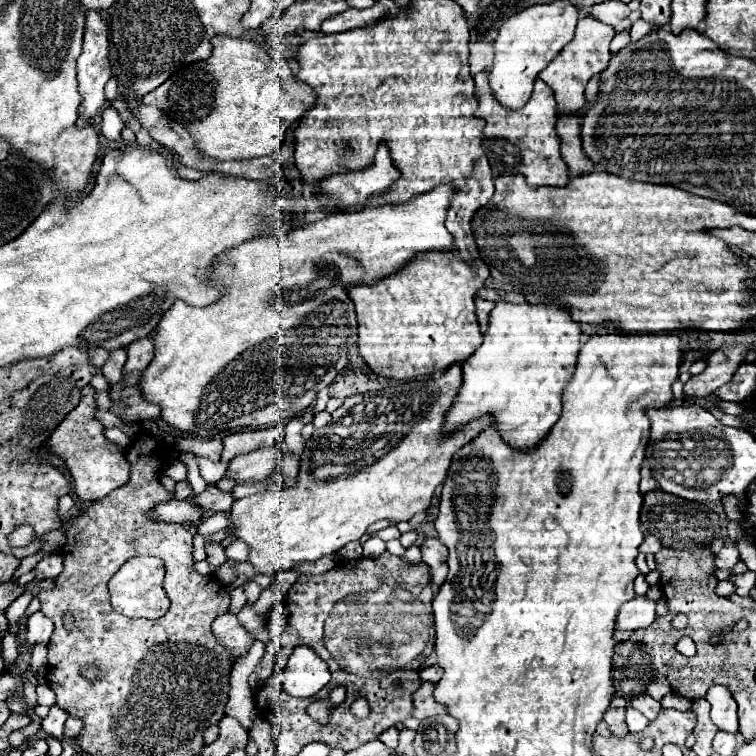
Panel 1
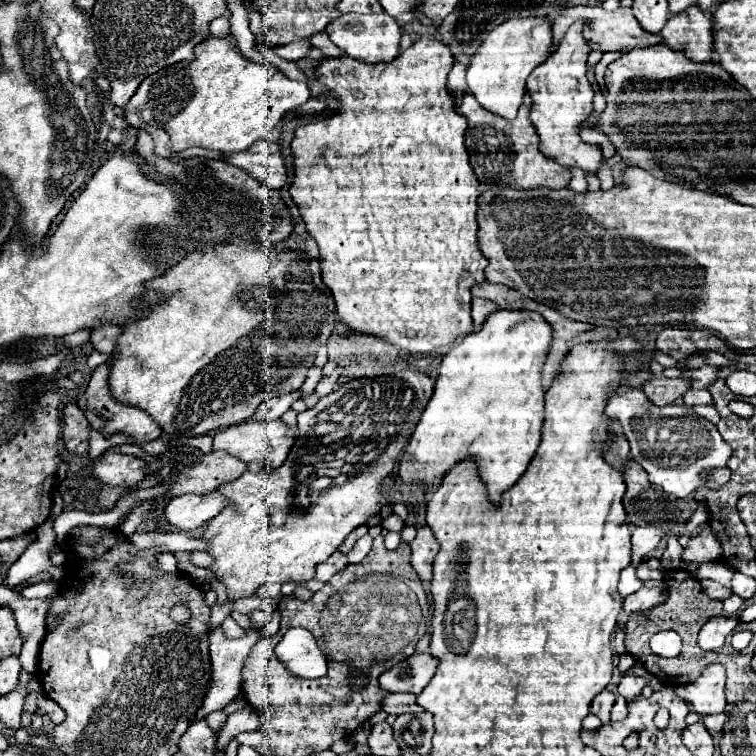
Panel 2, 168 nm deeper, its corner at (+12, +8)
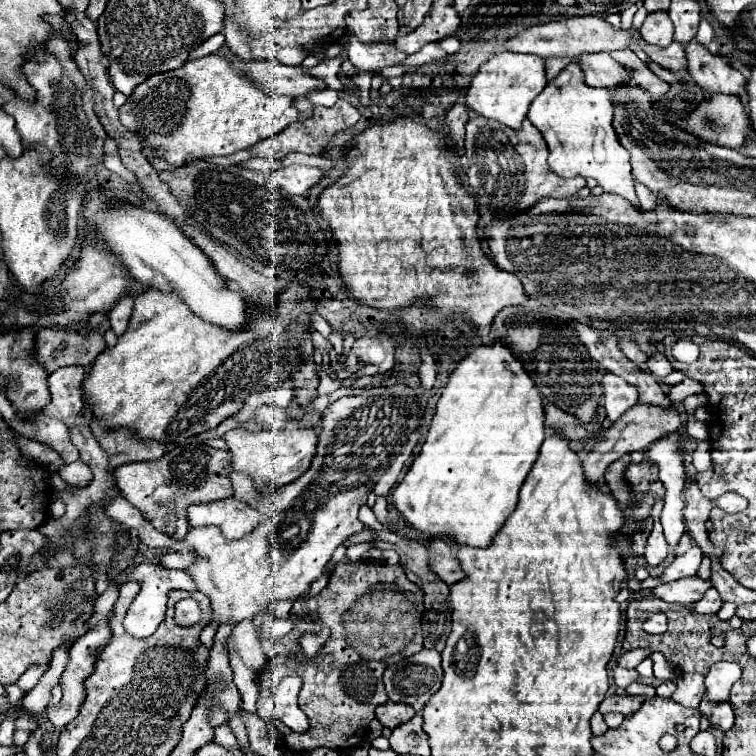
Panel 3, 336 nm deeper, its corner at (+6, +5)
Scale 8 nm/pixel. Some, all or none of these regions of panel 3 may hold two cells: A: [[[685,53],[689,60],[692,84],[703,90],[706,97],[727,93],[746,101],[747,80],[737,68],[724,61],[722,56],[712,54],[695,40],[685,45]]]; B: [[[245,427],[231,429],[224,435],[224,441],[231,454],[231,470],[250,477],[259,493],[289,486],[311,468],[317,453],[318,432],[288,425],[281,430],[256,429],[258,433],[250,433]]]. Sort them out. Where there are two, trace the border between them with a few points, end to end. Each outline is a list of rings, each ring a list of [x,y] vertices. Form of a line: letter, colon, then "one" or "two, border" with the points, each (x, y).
A: one
B: one

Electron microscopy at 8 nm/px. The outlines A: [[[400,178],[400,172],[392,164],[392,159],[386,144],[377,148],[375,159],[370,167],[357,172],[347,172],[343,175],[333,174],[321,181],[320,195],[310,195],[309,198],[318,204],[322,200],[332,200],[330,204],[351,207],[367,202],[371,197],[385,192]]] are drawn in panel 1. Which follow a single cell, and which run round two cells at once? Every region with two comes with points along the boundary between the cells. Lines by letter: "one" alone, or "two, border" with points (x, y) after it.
A: one

